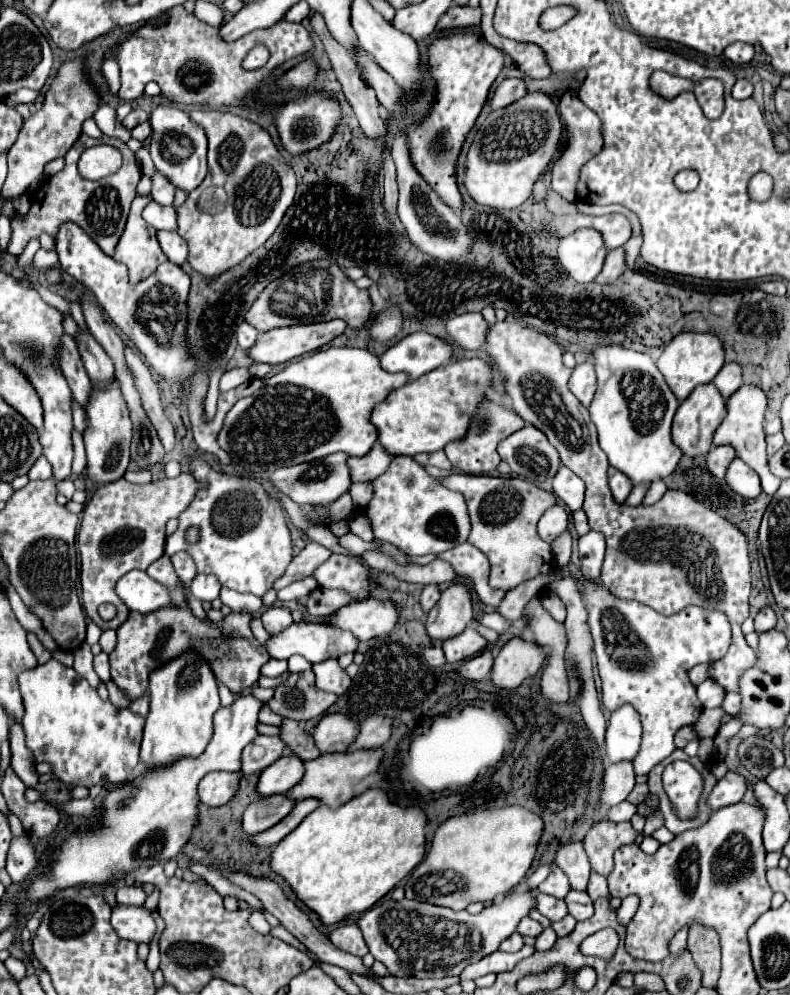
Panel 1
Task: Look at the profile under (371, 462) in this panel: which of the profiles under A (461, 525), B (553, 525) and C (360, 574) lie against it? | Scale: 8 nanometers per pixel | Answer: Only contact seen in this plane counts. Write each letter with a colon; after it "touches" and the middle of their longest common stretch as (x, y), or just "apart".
A: touches (386, 469)
B: apart
C: apart

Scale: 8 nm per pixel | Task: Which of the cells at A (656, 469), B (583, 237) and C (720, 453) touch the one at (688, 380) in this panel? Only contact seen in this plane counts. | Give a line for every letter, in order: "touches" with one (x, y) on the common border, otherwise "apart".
A: touches (666, 381)
B: apart
C: apart

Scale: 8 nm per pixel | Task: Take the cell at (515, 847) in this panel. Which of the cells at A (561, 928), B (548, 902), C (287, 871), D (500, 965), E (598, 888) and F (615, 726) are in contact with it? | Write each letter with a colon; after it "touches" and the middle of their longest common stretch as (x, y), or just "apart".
A: apart
B: apart
C: touches (414, 868)
D: apart
E: apart
F: apart

